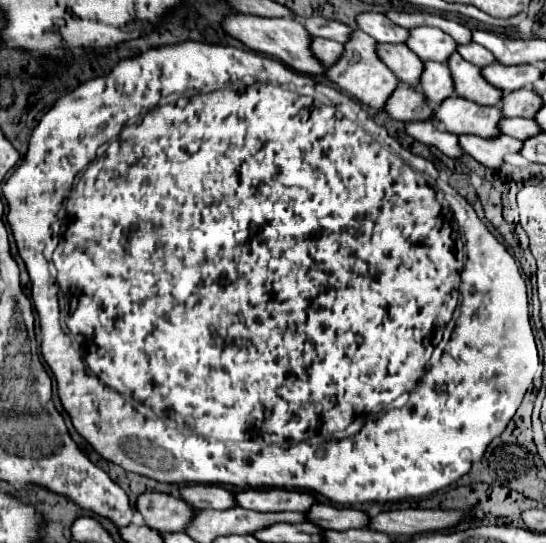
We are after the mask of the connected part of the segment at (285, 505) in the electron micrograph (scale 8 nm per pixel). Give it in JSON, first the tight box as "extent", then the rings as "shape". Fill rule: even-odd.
{"extent":[233,489,315,513],"shape":[[[265,489],[265,491],[237,491],[233,499],[243,509],[253,511],[301,511],[305,513],[315,501],[309,493],[297,493],[291,489]]]}

